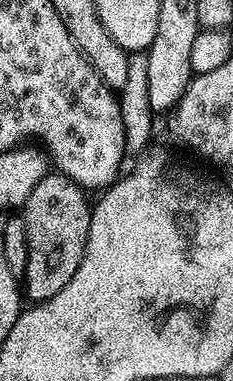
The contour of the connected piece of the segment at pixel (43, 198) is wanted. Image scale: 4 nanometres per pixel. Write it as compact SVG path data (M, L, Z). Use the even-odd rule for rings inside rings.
M50 173L31 189L31 197L23 204L25 211L25 265L23 291L30 300L40 301L55 297L79 269L83 253L87 249L87 237L91 229L93 212L91 203L85 200L86 188L64 173Z

